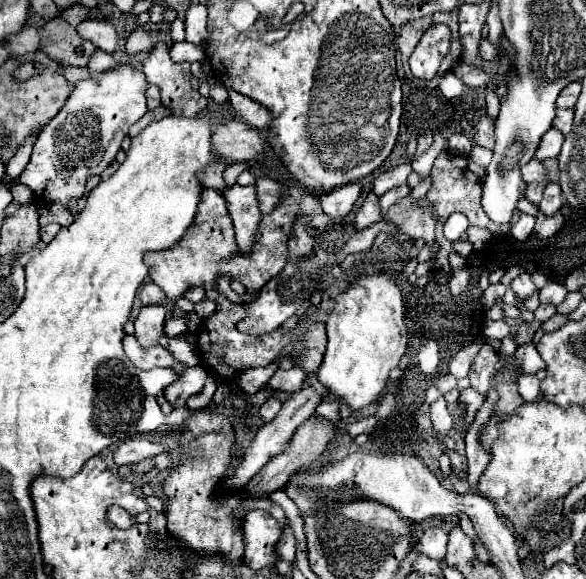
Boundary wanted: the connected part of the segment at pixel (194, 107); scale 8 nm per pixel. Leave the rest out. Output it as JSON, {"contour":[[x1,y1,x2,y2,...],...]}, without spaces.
{"contour":[[158,41,152,53,144,59,142,71,148,83,158,85,162,93,162,105,170,107,174,115,196,117,206,111,208,99,204,99,190,81,190,63,174,63,170,59,170,45]]}

